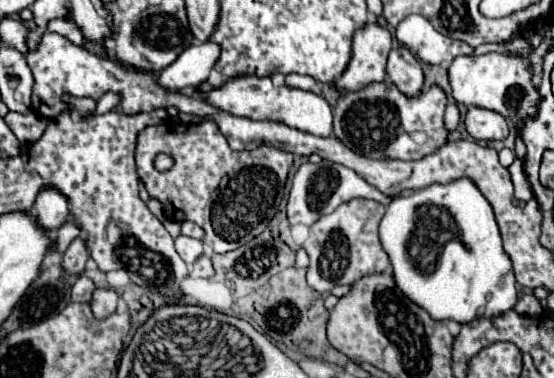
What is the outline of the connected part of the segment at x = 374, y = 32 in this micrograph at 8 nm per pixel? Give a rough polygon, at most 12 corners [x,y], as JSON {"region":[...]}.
{"region":[[389,29],[355,31],[353,59],[335,79],[341,93],[387,77]]}

